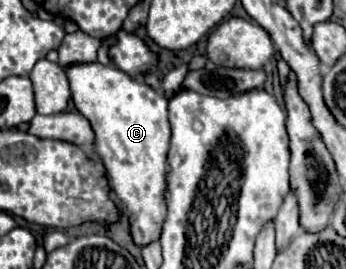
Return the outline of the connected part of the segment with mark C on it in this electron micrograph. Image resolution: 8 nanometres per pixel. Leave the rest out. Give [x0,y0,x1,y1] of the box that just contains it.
[64,63,170,245]

